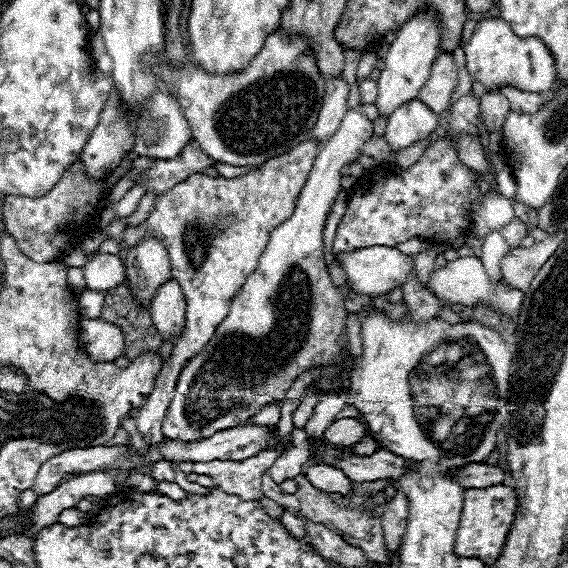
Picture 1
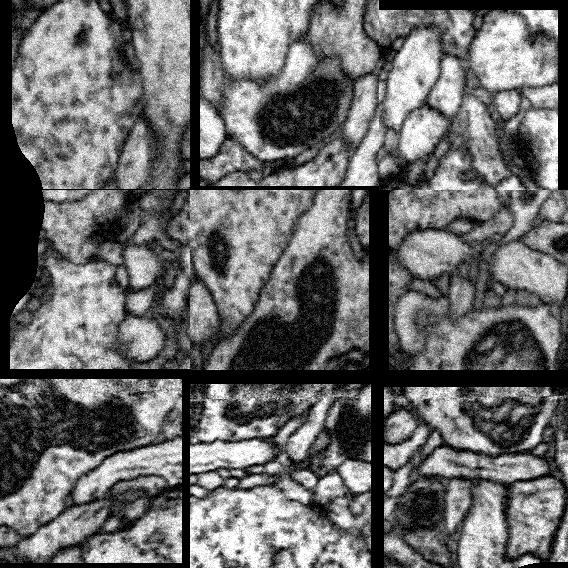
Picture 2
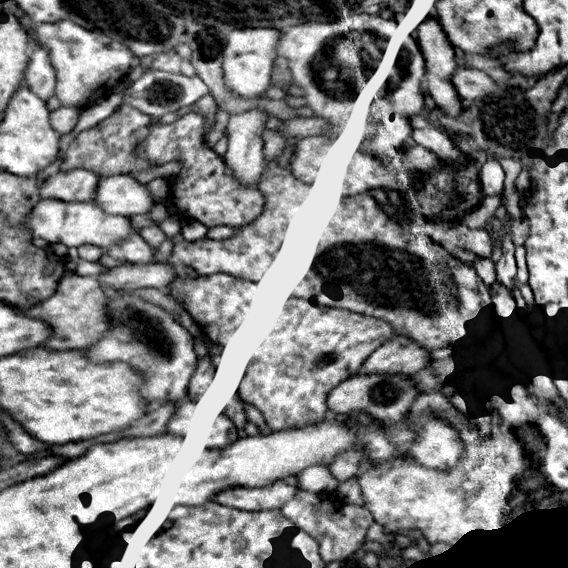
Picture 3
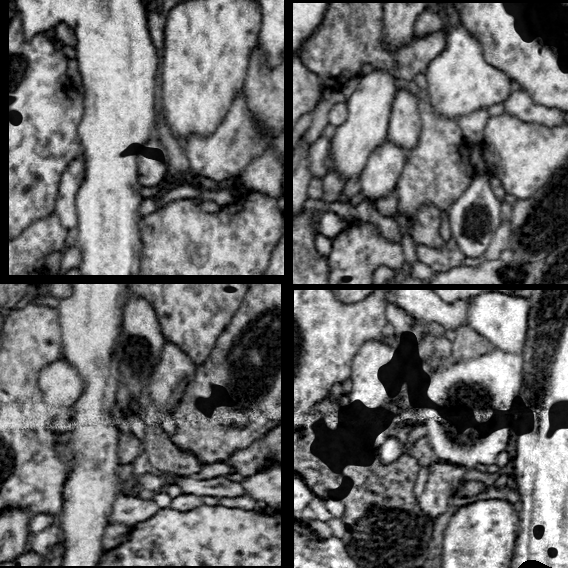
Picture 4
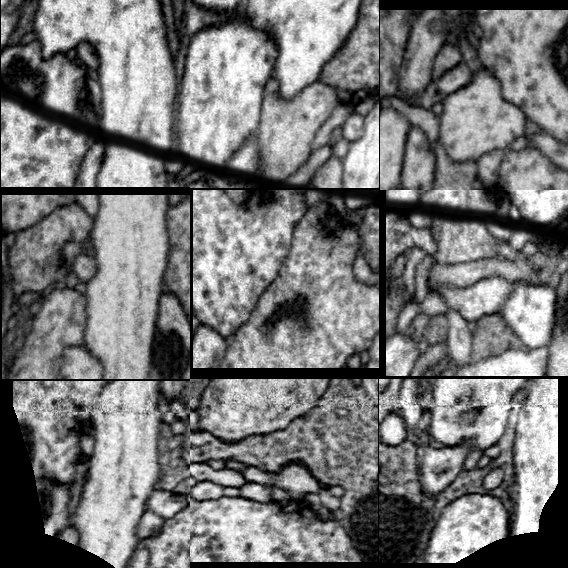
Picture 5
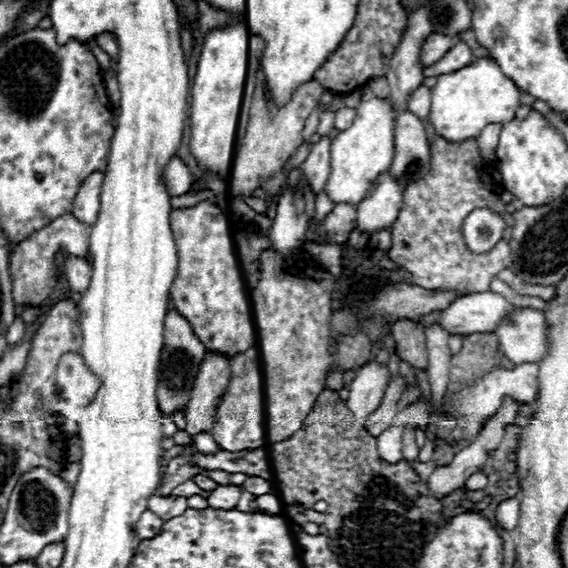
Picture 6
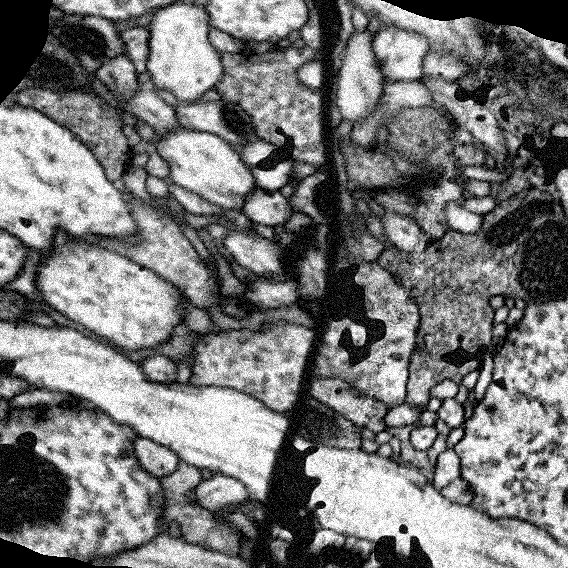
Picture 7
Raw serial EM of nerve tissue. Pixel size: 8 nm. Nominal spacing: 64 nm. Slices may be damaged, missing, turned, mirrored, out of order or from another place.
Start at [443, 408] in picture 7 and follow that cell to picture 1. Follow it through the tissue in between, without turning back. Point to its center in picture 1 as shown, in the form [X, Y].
[162, 471]

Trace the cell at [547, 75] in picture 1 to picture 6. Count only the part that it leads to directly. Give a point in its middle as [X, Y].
[465, 100]

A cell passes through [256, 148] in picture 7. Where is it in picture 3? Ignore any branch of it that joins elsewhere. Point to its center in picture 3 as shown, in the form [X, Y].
[118, 193]

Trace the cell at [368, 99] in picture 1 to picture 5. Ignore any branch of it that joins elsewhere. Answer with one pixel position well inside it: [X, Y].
[353, 130]

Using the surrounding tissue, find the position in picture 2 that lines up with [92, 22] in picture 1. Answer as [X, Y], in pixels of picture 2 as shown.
[123, 29]

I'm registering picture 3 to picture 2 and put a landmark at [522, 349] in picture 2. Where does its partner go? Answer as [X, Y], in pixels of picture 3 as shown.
[325, 59]

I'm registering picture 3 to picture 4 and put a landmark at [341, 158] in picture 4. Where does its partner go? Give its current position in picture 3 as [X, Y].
[132, 239]

